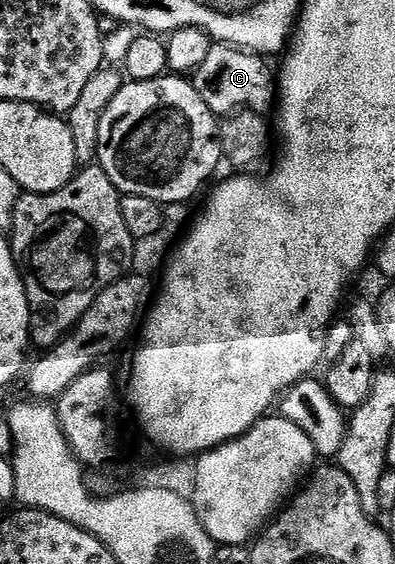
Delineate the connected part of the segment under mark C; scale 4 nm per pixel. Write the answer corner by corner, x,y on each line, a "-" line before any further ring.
214,44
204,64
194,70
192,81
196,92
200,92
200,100
208,104
215,116
229,116
239,110
265,115
266,110
273,111
276,106
276,70
270,67
270,62
269,57
245,48

